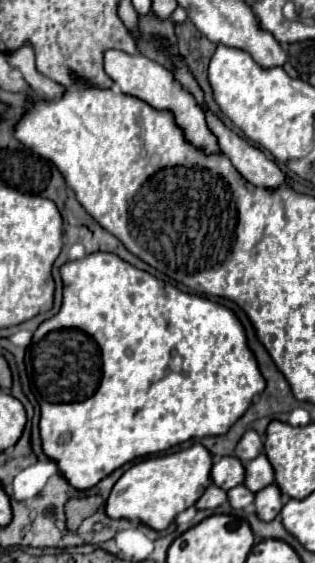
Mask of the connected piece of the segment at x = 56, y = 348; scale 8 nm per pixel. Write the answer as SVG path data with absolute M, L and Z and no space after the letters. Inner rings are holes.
M91 253L79 261L69 261L61 267L61 279L63 279L61 311L55 317L51 317L49 321L39 325L39 329L33 335L31 355L33 355L37 401L41 405L39 429L41 429L41 439L43 439L43 451L47 457L51 457L59 465L59 471L65 475L65 479L75 489L89 489L89 487L97 485L109 473L113 473L115 469L119 469L121 465L125 465L137 457L163 453L189 439L225 435L231 429L231 425L245 415L253 397L263 393L265 379L259 371L253 351L247 345L245 329L243 329L241 321L237 319L237 315L231 309L227 309L225 305L215 303L207 297L183 293L177 287L167 289L165 283L159 281L157 277L153 277L147 271L141 271L137 267L131 267L129 263L123 263L123 259L113 253Z

